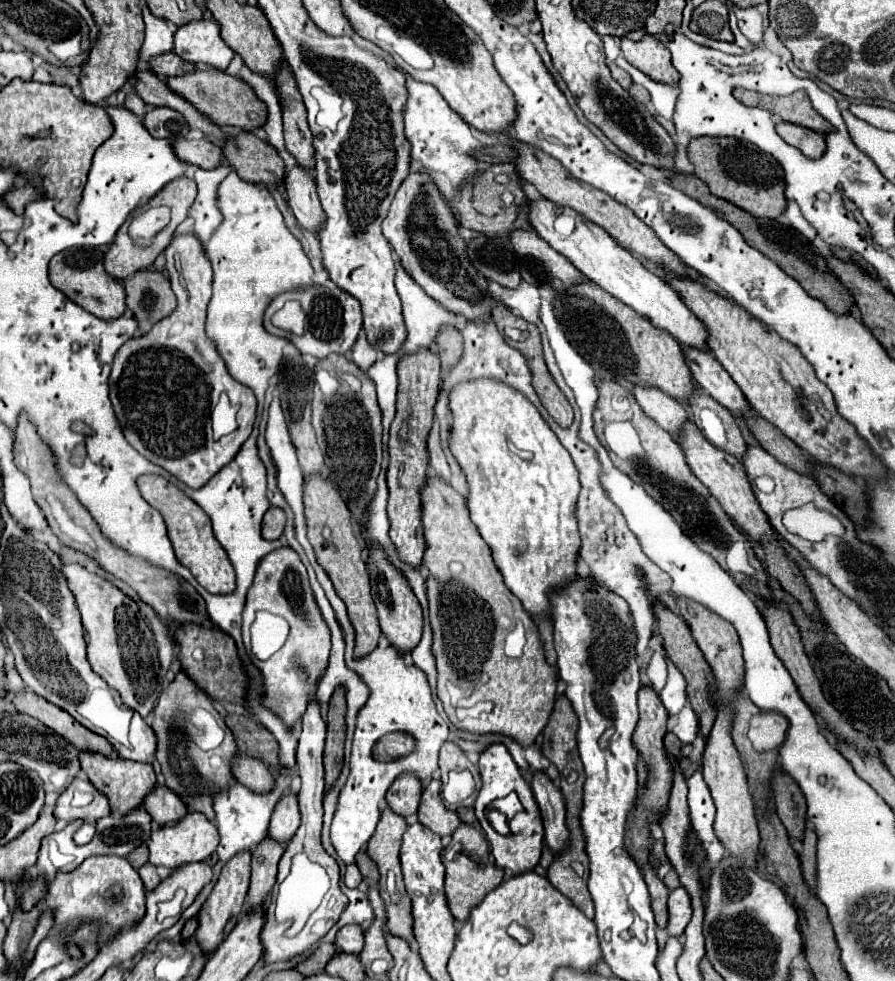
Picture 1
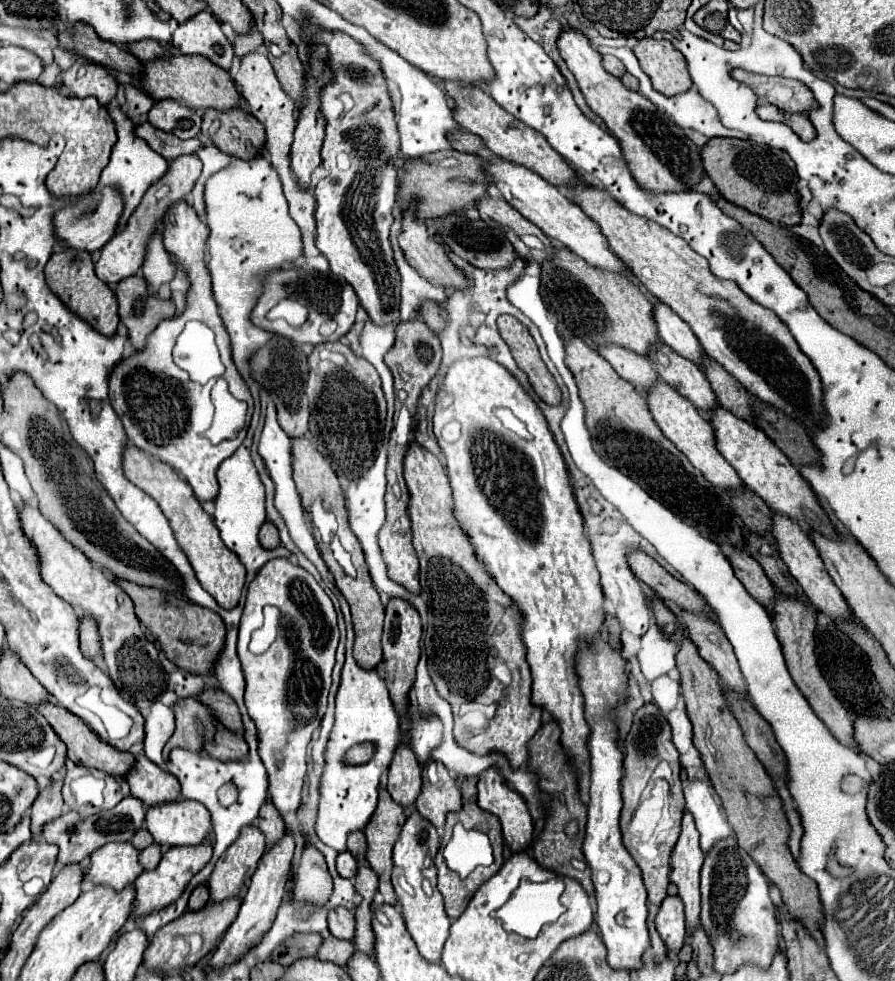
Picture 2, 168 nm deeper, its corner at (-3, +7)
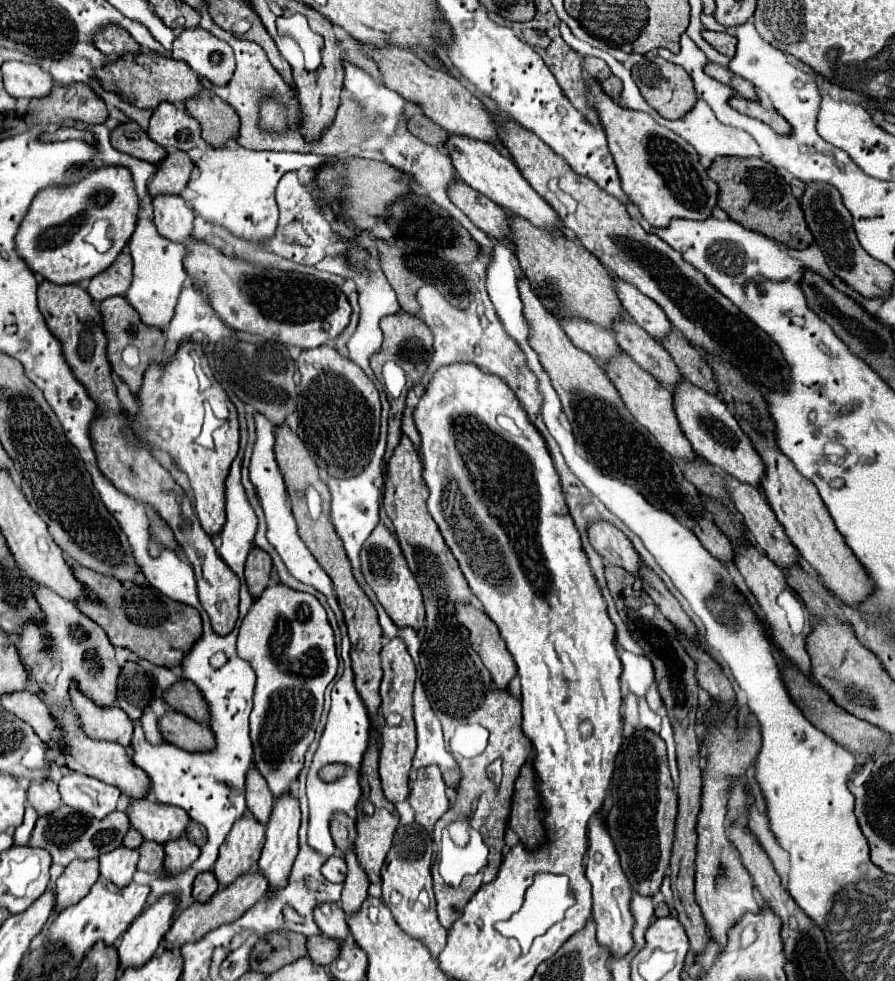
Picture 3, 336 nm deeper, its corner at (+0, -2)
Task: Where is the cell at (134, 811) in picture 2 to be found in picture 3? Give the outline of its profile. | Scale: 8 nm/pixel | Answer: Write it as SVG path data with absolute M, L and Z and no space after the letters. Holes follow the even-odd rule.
M59 806L55 812L39 816L35 822L35 828L31 832L29 844L37 848L45 848L55 864L67 866L75 858L97 858L99 854L105 854L109 850L115 850L121 846L125 832L129 830L129 818L125 812L111 812L103 820L97 820L89 814L79 814L69 806Z

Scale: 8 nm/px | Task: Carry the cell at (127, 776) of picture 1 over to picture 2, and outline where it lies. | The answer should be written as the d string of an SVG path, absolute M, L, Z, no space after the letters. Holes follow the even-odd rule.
M40 703L38 709L46 715L48 723L52 723L52 727L56 729L56 733L60 735L60 739L66 743L68 747L68 759L74 761L76 765L84 765L84 767L92 767L92 769L100 769L104 773L110 773L112 777L126 777L136 765L136 757L132 753L122 753L122 751L116 751L112 745L104 743L94 731L90 731L84 721L80 721L76 715L72 715L70 711L66 711L64 707L60 705L54 705L54 703Z

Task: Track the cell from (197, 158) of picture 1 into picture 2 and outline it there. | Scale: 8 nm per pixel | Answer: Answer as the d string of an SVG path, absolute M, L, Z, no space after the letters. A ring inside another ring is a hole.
M150 123L138 125L136 127L136 135L146 139L152 147L156 147L156 151L160 155L164 155L166 159L178 159L182 155L194 155L198 149L202 149L202 143L200 143L198 137L176 139L176 135L164 133L164 131L152 127Z

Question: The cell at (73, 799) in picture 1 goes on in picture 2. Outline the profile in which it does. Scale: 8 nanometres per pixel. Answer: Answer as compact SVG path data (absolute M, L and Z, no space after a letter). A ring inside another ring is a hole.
M76 765L73 770L67 772L66 779L64 779L64 787L62 787L64 803L72 811L78 812L82 818L84 818L82 812L87 804L95 808L94 814L103 810L112 809L122 799L122 791L120 791L120 783L122 781L124 780L121 778L110 777L104 771Z

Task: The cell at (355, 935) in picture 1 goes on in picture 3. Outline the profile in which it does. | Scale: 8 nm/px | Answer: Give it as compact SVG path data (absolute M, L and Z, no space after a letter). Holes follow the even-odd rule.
M329 904L331 906L331 914L325 916L319 908L313 910L313 918L321 930L321 934L333 938L333 940L345 940L349 936L349 926L345 924L347 914L341 910L339 904Z

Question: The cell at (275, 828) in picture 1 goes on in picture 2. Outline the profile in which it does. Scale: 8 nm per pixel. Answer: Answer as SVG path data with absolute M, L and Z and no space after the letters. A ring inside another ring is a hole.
M286 557L270 559L250 583L246 605L240 621L238 659L246 679L246 709L256 721L260 735L260 757L270 777L270 801L284 817L300 807L300 795L306 777L306 751L312 731L320 725L326 711L326 697L332 683L334 653L338 645L336 611L330 597L316 583L316 579L292 565ZM276 605L282 609L282 623L278 639L262 655L248 651L250 635L262 623L262 607Z

